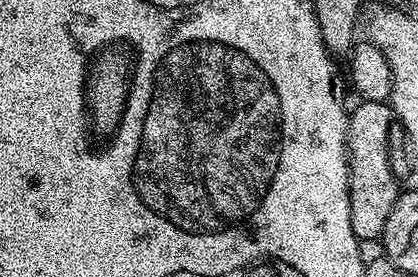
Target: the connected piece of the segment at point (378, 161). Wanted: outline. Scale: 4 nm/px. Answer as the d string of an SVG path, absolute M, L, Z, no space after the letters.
M358 101L349 114L349 199L351 200L351 228L362 243L376 243L393 209L397 206L397 178L389 163L389 129L395 126L395 115L389 102Z

